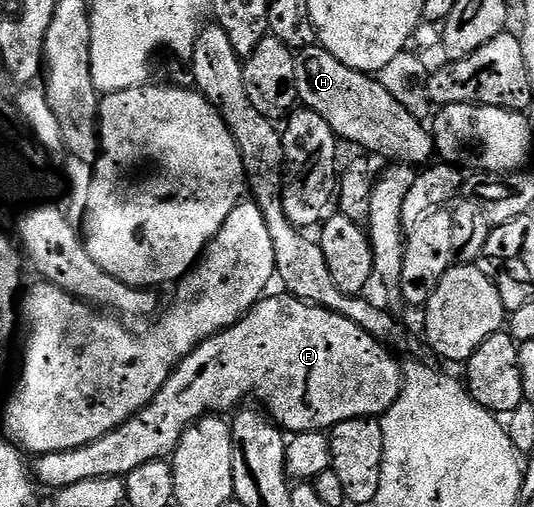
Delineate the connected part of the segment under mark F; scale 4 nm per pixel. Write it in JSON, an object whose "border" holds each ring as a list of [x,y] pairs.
{"border":[[[290,295],[271,296],[264,296],[235,325],[201,342],[185,360],[175,366],[151,402],[126,423],[109,431],[109,435],[101,435],[101,439],[80,449],[38,454],[33,461],[34,480],[42,488],[44,485],[50,491],[58,491],[73,487],[73,483],[81,483],[81,479],[125,479],[129,471],[145,463],[170,458],[190,425],[208,414],[227,415],[227,412],[230,414],[238,410],[246,402],[243,400],[247,396],[264,401],[267,404],[267,416],[291,435],[330,431],[337,423],[358,417],[379,419],[389,411],[389,407],[393,407],[393,403],[397,403],[403,386],[403,371],[400,362],[395,362],[394,355],[387,350],[390,348],[384,342],[331,309],[310,305]]]}

